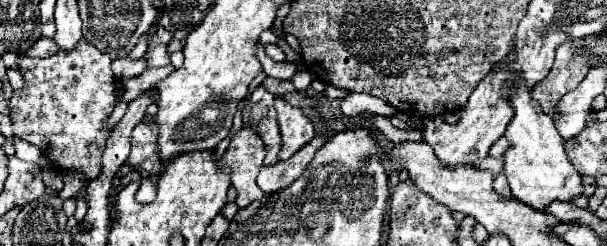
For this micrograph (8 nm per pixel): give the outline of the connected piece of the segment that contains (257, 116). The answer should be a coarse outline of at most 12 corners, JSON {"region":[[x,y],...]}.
{"region":[[261,86],[241,100],[243,126],[265,144],[265,166],[277,162],[281,134],[275,96]]}

